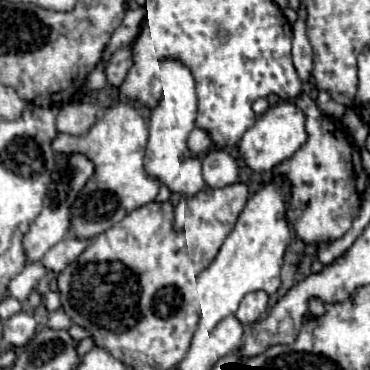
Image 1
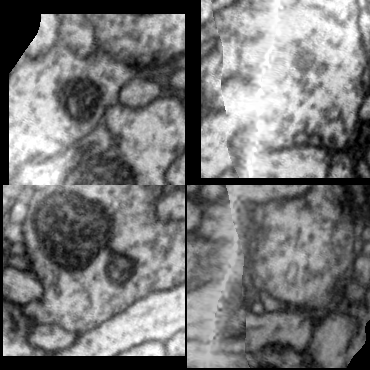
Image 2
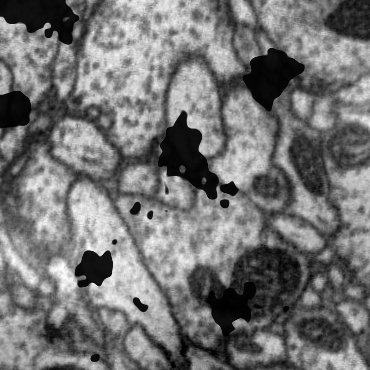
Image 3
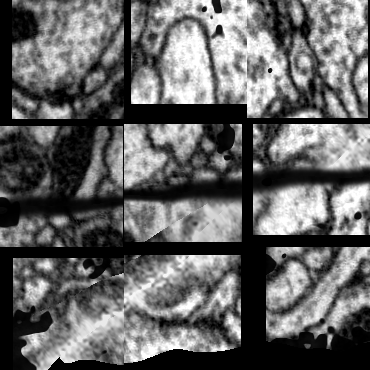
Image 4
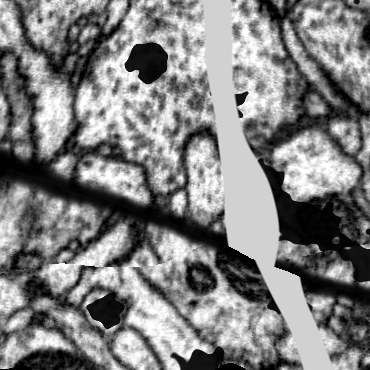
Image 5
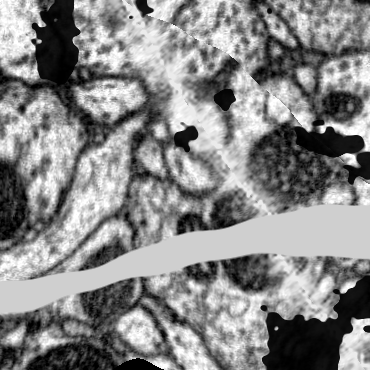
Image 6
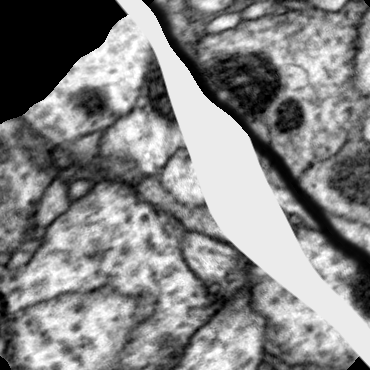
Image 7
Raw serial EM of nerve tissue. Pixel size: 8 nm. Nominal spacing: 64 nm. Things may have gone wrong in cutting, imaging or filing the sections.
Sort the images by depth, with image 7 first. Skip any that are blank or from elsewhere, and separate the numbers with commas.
7, 6, 5, 2, 1, 3, 4

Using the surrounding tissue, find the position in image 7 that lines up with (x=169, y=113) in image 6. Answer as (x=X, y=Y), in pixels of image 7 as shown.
(x=196, y=208)

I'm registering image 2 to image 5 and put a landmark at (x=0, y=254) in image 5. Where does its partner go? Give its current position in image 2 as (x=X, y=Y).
(x=317, y=336)

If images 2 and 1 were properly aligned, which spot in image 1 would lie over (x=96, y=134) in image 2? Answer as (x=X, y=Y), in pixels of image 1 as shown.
(x=59, y=177)

